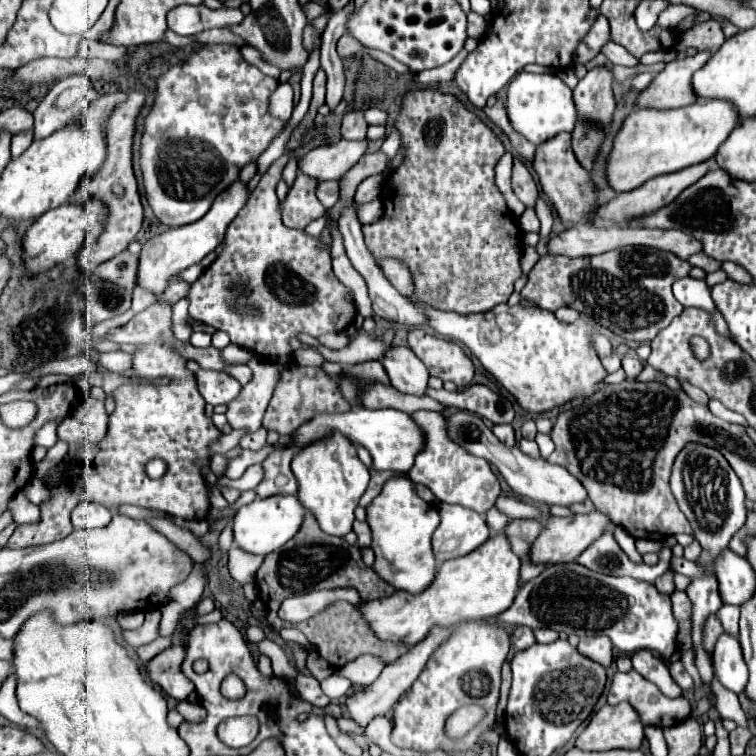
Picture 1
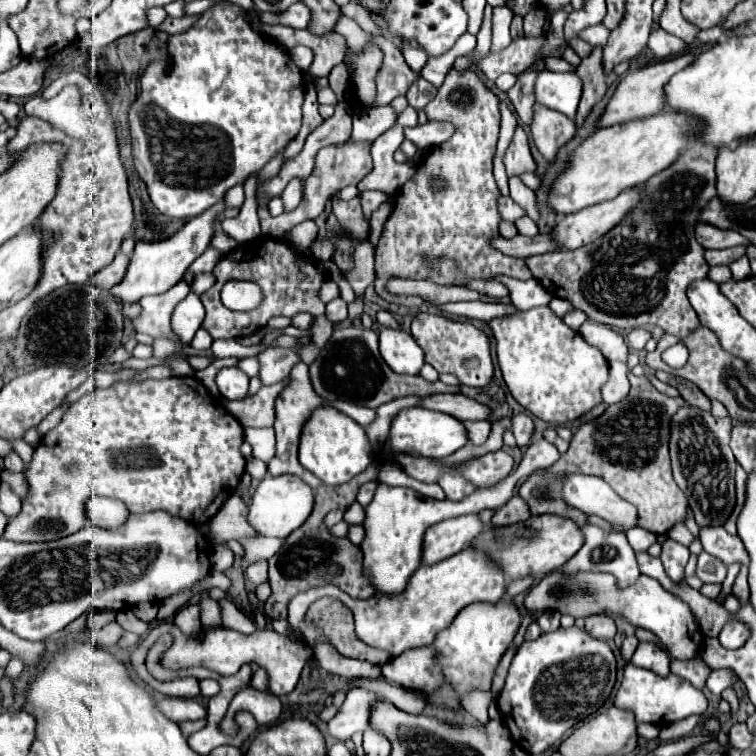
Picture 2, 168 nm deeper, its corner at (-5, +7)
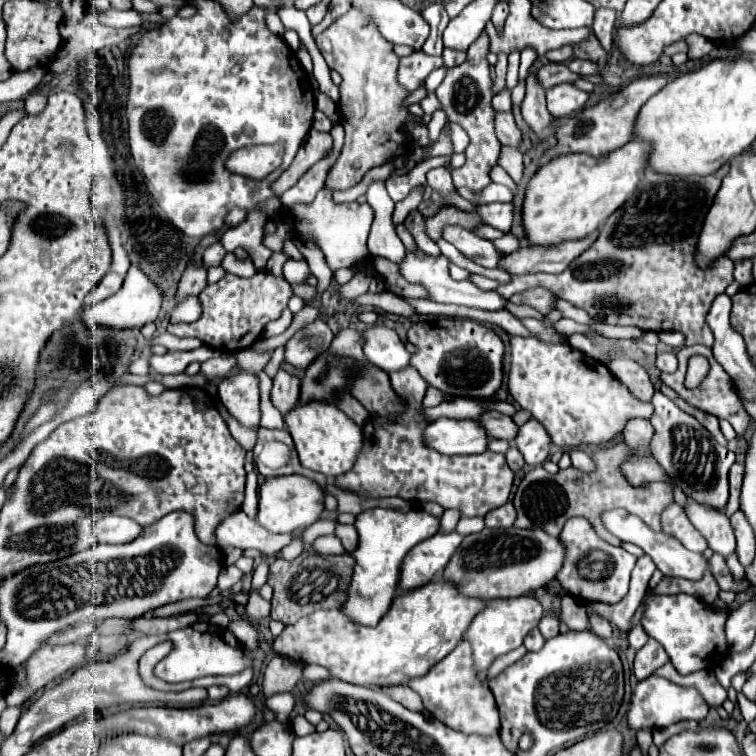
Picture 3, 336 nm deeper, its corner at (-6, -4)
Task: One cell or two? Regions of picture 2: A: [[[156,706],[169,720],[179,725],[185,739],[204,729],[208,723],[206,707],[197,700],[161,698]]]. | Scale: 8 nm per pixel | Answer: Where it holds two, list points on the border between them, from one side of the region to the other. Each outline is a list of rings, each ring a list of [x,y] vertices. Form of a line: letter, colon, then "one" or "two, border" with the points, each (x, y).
A: two, border (205, 717), (181, 721), (178, 724)

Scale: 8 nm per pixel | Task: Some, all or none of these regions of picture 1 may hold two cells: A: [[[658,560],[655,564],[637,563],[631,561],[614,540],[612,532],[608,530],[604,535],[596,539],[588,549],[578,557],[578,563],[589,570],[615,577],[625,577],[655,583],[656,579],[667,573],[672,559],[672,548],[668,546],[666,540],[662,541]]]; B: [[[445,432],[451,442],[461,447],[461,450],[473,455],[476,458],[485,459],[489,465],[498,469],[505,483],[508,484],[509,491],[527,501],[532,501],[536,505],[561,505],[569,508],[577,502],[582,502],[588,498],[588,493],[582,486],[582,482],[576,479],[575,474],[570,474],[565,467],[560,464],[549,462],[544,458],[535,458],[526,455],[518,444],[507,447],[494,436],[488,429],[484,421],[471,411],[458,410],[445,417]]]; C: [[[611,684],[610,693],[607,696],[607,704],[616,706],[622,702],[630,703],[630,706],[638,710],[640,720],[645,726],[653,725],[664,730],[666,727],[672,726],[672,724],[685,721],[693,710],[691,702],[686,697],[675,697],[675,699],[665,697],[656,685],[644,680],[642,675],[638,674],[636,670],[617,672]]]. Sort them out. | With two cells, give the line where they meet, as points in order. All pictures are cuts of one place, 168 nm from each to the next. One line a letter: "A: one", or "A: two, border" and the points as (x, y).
A: one
B: one
C: one

